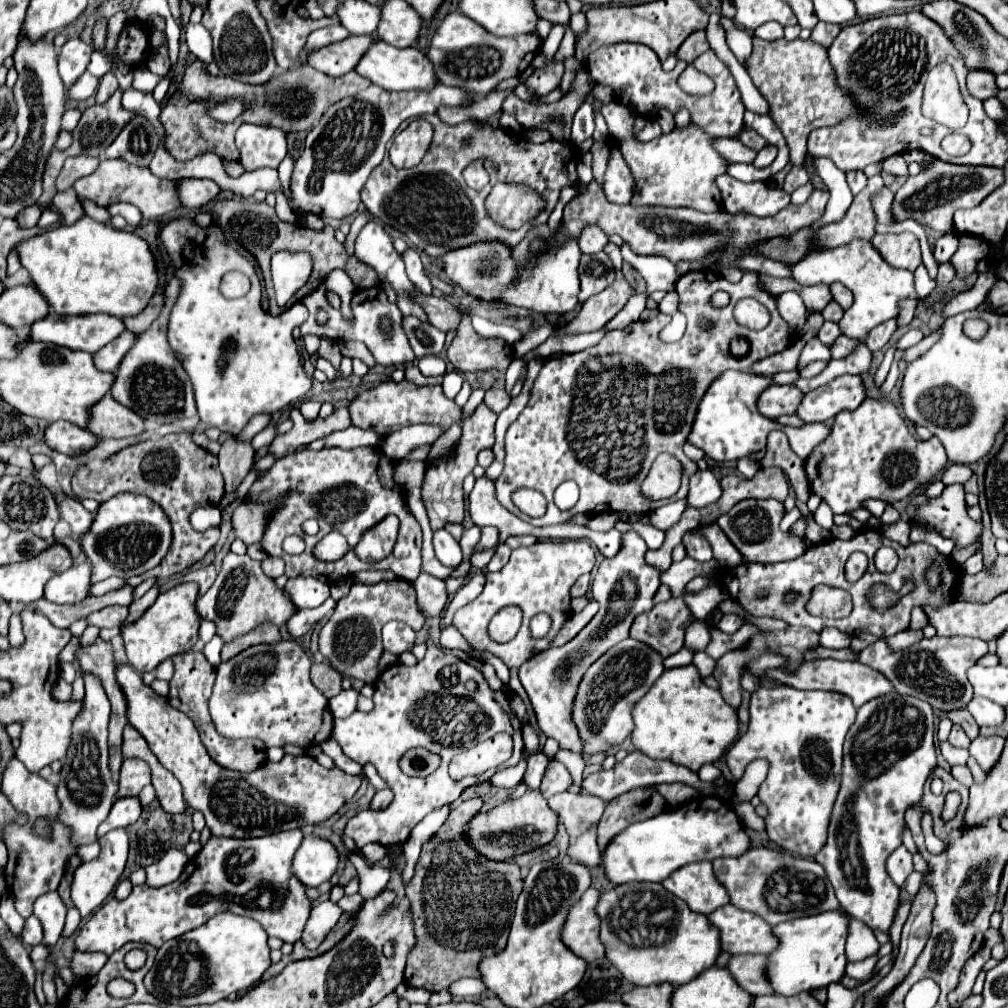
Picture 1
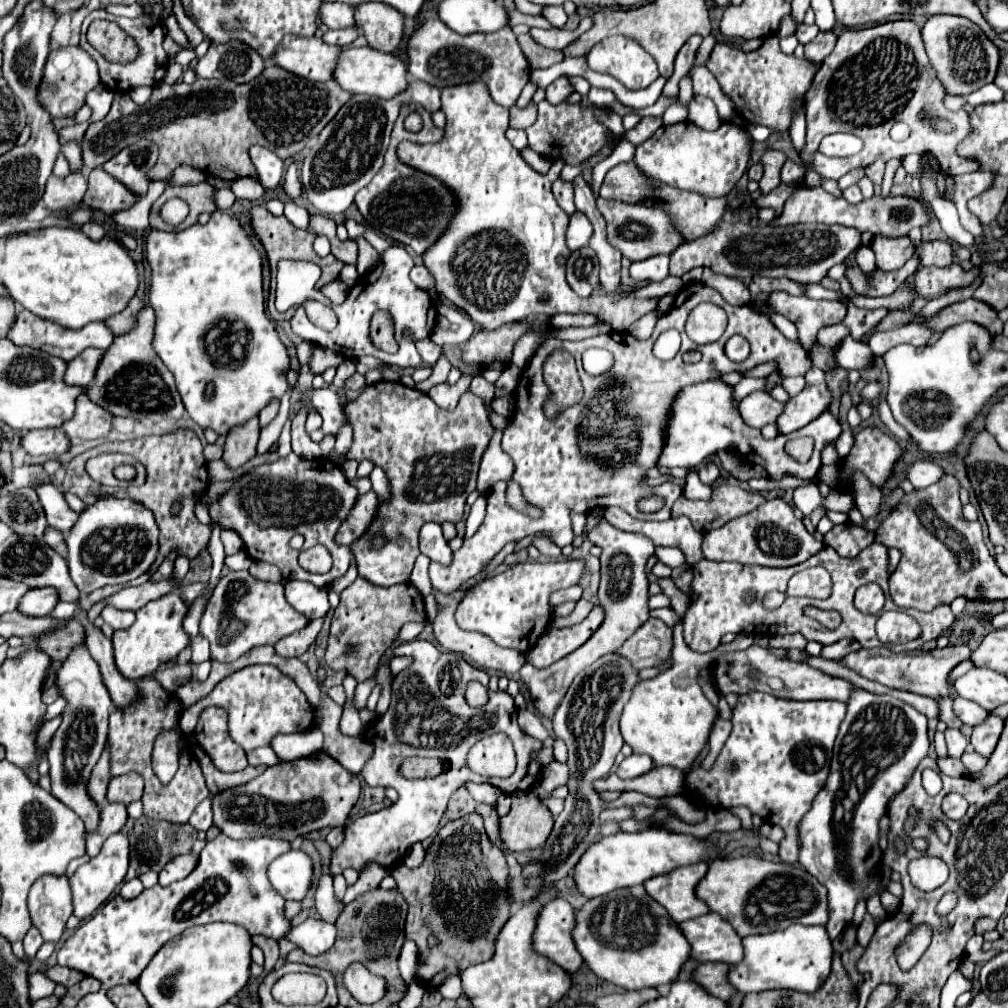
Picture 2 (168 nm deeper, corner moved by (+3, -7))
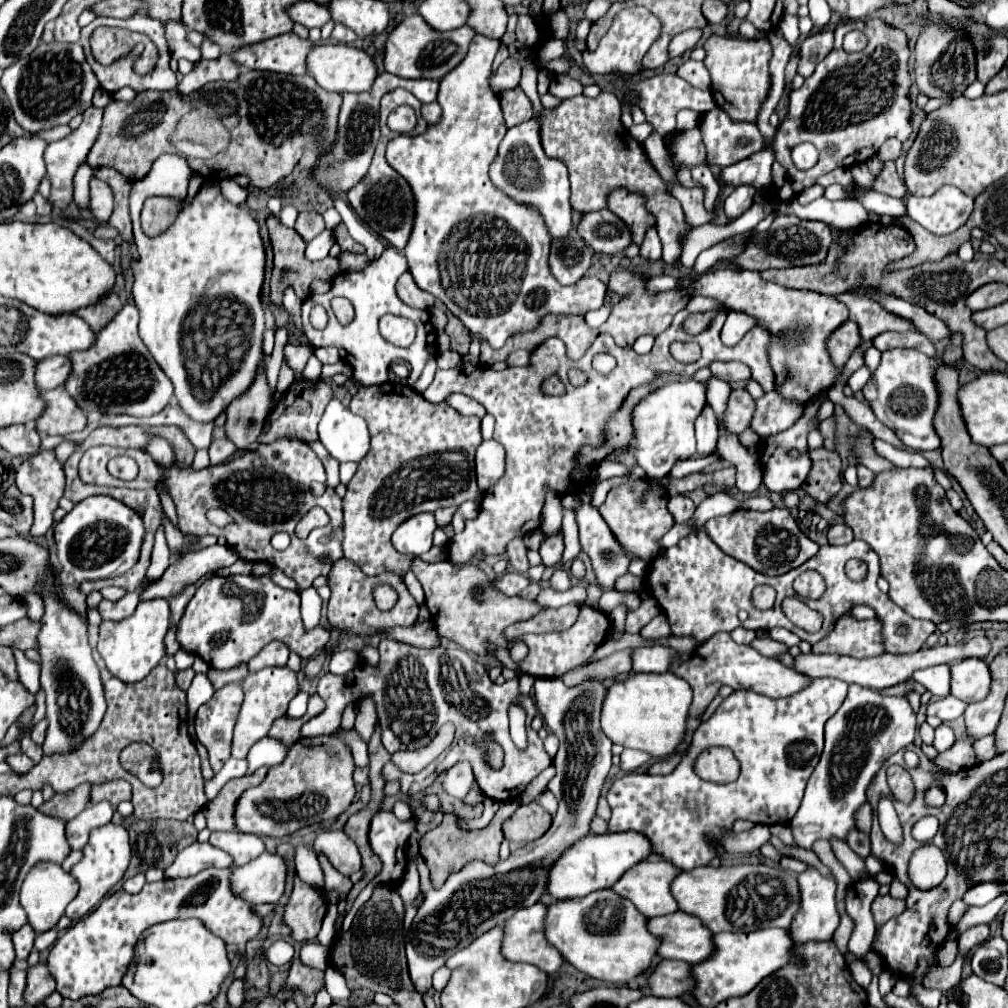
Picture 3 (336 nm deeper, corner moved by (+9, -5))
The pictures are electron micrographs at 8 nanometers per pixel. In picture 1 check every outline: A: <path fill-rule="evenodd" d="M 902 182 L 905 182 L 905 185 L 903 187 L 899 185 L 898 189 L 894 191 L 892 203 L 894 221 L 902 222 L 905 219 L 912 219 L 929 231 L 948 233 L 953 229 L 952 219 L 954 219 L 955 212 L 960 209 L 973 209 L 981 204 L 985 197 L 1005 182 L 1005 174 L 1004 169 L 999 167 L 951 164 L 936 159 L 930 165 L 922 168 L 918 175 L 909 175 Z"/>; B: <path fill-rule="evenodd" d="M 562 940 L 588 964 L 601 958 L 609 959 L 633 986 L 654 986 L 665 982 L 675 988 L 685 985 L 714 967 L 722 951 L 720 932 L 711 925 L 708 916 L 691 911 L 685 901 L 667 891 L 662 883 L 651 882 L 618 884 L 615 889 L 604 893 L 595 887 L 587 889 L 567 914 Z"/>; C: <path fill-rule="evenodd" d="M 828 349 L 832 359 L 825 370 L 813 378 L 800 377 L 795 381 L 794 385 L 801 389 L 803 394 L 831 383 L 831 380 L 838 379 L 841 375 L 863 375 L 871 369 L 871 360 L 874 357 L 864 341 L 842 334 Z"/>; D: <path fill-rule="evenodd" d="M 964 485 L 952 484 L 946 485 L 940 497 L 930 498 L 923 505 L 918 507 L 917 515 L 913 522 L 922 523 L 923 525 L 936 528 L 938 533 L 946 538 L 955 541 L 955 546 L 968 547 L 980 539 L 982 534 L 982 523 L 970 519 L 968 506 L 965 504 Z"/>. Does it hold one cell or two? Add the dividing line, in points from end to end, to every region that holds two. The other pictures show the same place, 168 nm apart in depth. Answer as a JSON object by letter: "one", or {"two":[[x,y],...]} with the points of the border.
{"A":"one","B":{"two":[[602,893],[595,910],[600,921],[599,937],[605,948],[606,957]]},"C":{"two":[[858,341],[847,354],[841,358],[832,359]]},"D":"one"}

